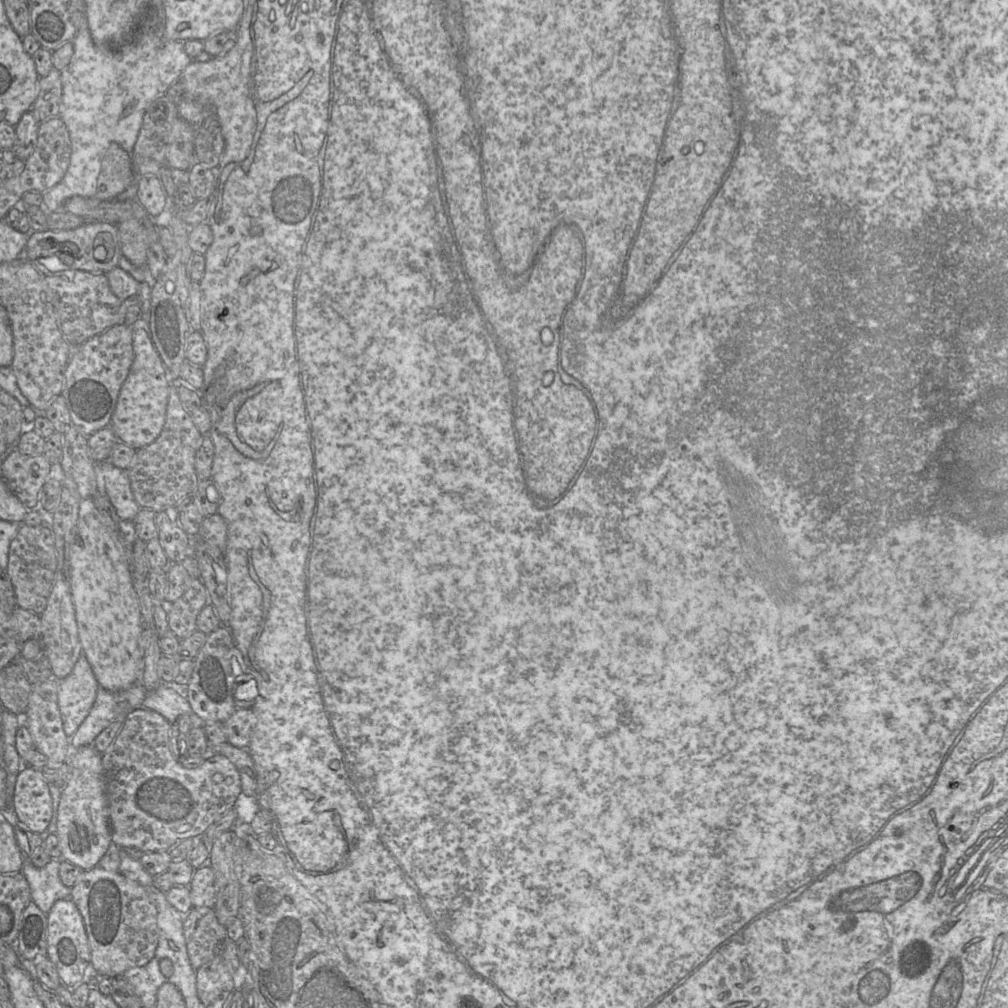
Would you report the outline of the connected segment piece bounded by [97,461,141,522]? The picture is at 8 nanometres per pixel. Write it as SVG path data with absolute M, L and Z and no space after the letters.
M109 461L97 464L101 487L113 505L120 520L132 521L141 507L131 490L127 470L117 468Z

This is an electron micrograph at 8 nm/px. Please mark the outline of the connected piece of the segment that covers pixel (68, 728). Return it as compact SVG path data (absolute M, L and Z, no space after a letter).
M83 654L77 660L71 673L58 681L58 707L64 732L70 739L90 713L99 684Z

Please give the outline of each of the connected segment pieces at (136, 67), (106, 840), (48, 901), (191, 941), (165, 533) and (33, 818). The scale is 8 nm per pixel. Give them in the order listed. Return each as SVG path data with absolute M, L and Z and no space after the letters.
M87 18L82 21L72 40L74 51L71 60L60 71L62 98L58 116L63 120L69 132L71 141L70 162L62 180L42 193L43 207L46 211L63 211L64 202L73 196L94 197L97 191L102 159L109 145L117 143L131 155L144 115L151 103L167 94L170 86L178 81L179 76L192 60L207 62L215 57L202 51L195 58L191 58L184 51L184 42L166 39L163 22L161 22L161 27L141 27L140 33L134 32L131 43L122 44L116 48L101 48L92 40Z
M93 745L72 749L66 762L71 767L71 777L61 793L58 808L57 832L61 858L89 870L98 865L112 843L109 803L102 754Z
M24 857L21 871L30 887L31 900L45 914L53 904L69 898L71 888L65 886L59 877L60 859L51 859L44 867L35 867L29 857Z
M192 907L185 915L183 932L188 952L188 957L192 967L197 970L202 965L211 961L217 956L221 956L221 951L227 936L226 927L217 919L214 908Z
M175 507L155 514L157 537L169 563L181 563L189 555L189 538L177 520Z
M32 767L20 771L12 798L18 819L36 834L45 835L52 819L49 783Z

